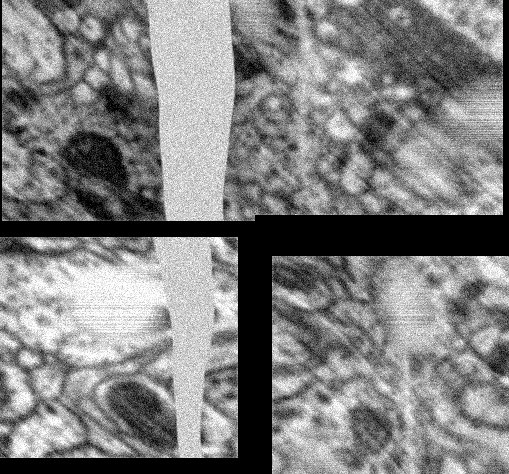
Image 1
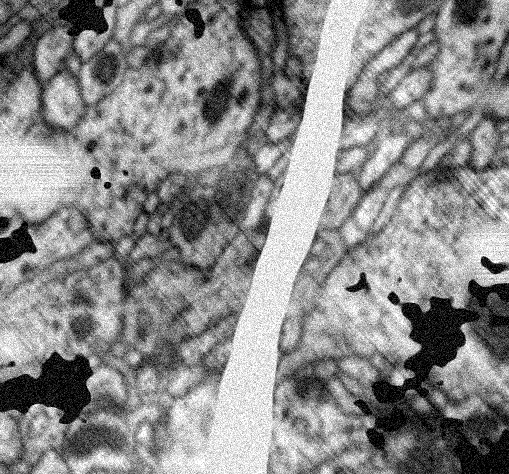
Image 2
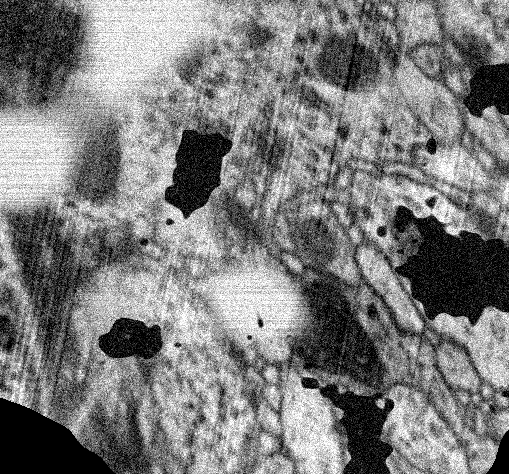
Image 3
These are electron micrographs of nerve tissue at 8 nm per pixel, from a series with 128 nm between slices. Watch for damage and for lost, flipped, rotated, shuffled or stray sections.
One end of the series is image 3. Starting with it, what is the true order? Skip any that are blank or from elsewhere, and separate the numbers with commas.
3, 1, 2

